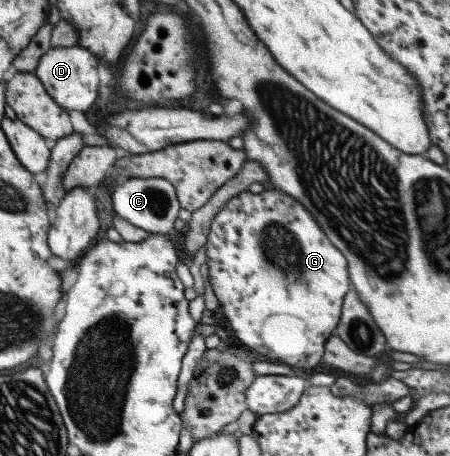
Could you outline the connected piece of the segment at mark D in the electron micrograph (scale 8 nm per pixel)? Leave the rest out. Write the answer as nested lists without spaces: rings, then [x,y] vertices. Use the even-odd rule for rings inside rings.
[[[81,46],[49,47],[38,59],[32,73],[43,84],[44,90],[66,112],[80,110],[84,112],[97,100],[98,76],[96,65],[98,58]]]

